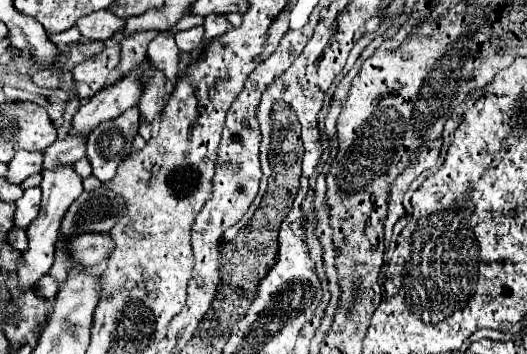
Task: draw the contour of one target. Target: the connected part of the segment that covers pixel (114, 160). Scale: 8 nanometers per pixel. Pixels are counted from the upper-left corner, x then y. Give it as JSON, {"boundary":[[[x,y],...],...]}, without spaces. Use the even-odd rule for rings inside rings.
{"boundary":[[[130,107],[120,117],[100,123],[88,135],[88,161],[92,165],[94,177],[100,181],[110,181],[116,175],[118,163],[130,153],[132,141],[140,127],[140,109]]]}

